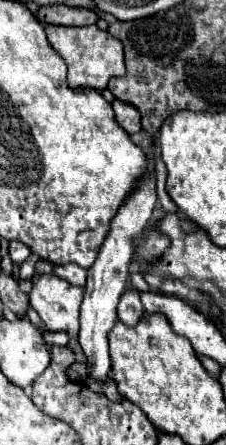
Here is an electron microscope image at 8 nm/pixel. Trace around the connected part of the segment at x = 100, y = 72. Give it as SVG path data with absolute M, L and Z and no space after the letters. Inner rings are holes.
M46 25L46 35L50 45L58 51L58 55L68 65L68 85L72 89L90 87L96 91L106 89L110 77L118 77L126 73L122 43L114 39L108 31L98 29L96 25L86 27L62 27L62 25Z

